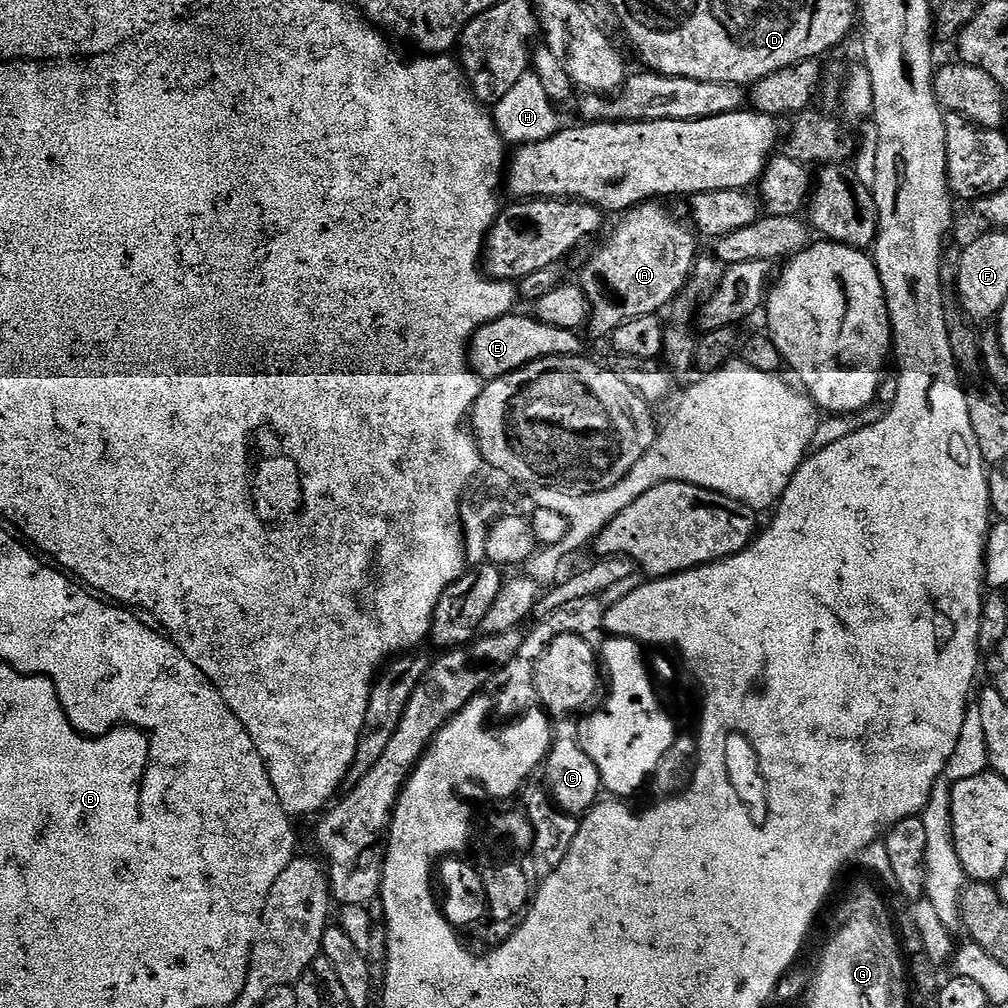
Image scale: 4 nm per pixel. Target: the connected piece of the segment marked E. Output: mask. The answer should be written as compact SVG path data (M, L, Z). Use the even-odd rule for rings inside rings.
M509 314L479 328L468 342L468 366L481 381L497 380L499 376L524 368L535 360L549 356L575 356L581 351L579 335L556 326L546 326L535 315Z

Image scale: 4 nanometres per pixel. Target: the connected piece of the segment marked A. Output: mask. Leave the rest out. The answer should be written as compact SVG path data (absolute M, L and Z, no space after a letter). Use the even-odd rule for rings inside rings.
M639 204L623 213L612 237L578 279L588 300L590 329L596 336L611 337L613 330L634 318L663 313L663 308L665 311L685 291L693 275L698 259L697 233L687 223L675 220L671 210L660 204Z

